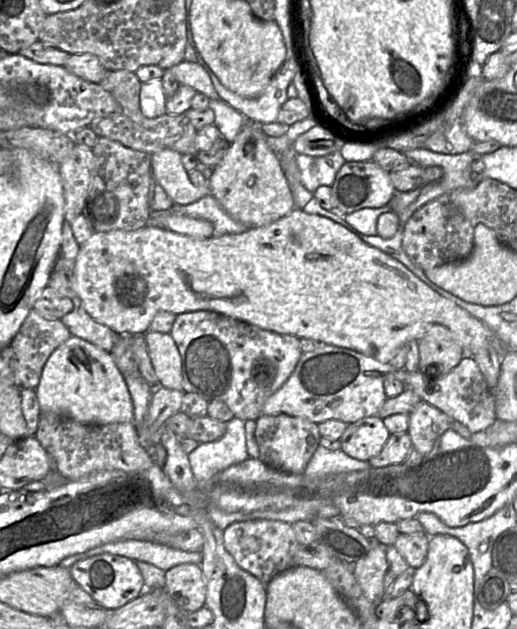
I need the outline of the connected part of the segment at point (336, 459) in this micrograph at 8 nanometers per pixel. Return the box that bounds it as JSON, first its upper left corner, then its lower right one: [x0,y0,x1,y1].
[303,445,369,479]

